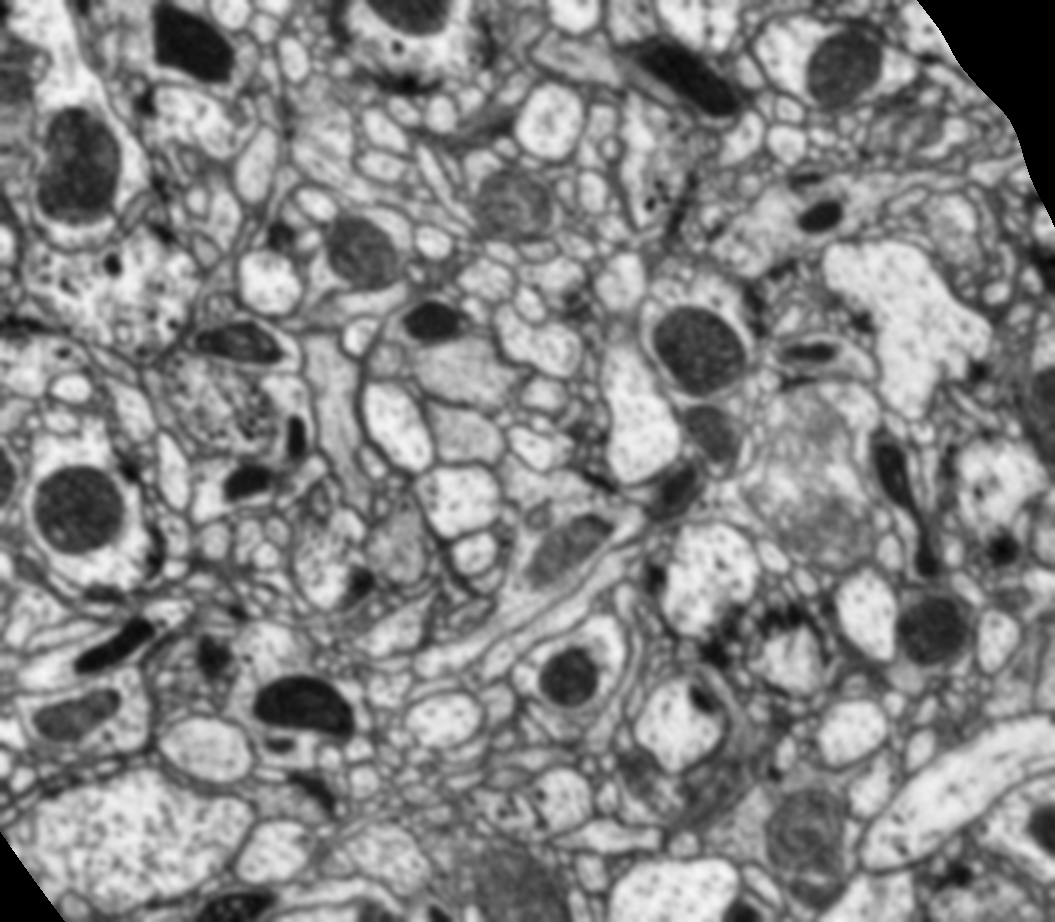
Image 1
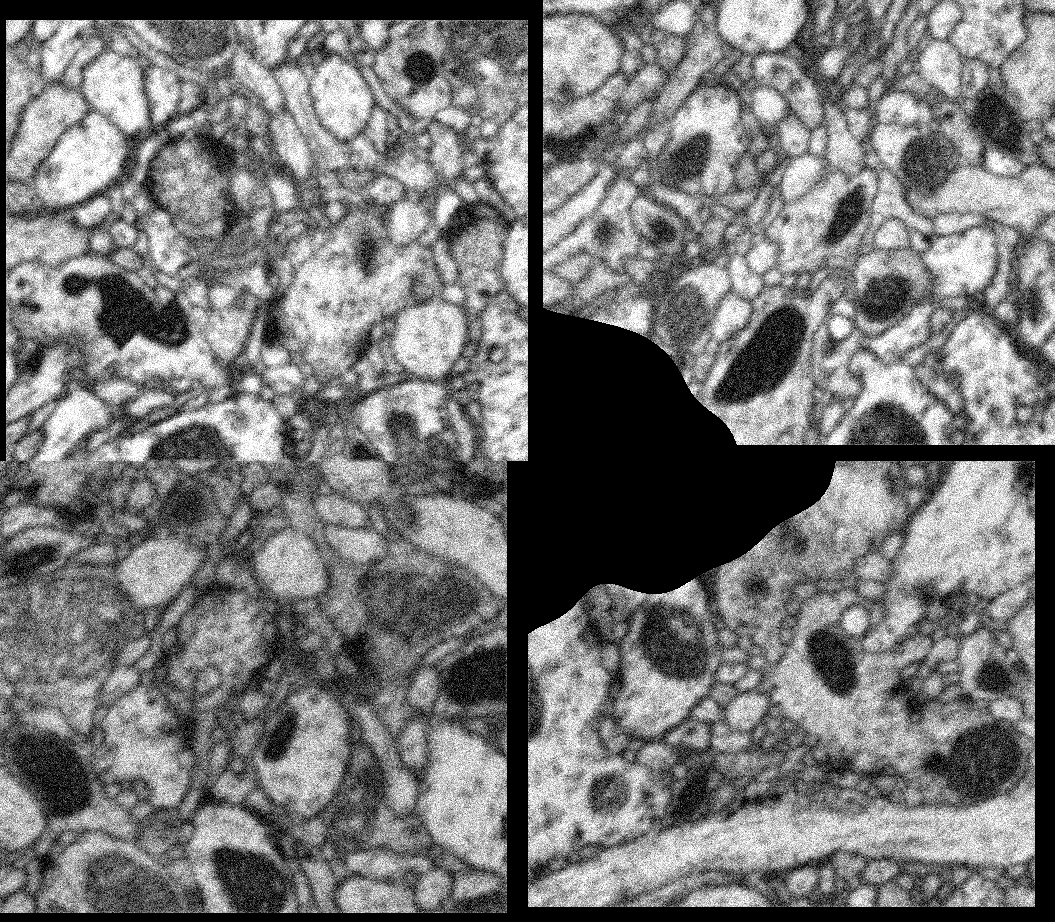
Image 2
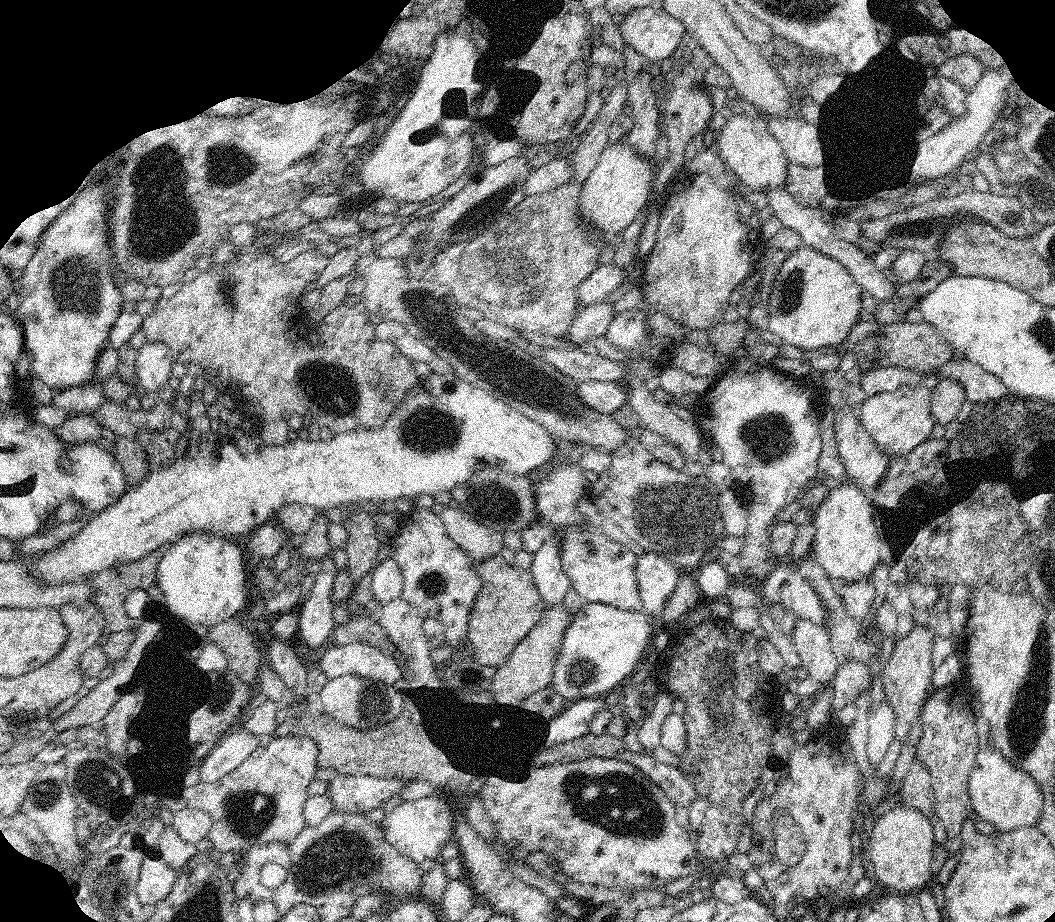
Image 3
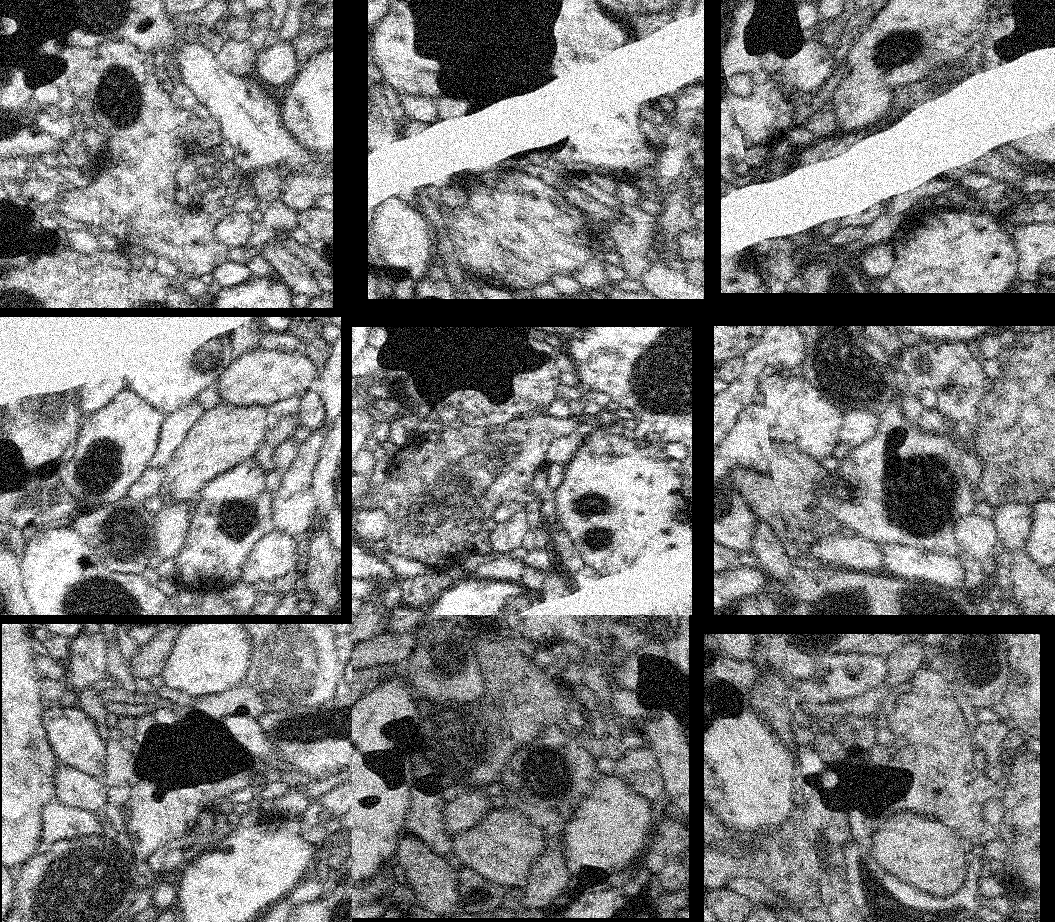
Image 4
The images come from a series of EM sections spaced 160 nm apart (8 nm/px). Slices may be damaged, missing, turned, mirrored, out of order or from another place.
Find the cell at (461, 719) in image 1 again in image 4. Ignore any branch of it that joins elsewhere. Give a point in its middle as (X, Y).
(611, 828)

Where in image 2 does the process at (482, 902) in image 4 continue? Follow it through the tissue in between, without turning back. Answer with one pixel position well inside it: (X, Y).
(383, 865)

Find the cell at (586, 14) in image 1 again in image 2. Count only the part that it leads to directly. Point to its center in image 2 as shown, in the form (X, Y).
(679, 17)

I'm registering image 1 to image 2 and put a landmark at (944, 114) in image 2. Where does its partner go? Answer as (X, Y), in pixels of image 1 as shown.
(422, 274)

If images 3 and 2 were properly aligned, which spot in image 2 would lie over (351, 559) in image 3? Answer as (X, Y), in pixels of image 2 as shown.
(903, 0)

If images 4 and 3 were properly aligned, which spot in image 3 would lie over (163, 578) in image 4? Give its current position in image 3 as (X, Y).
(423, 498)

